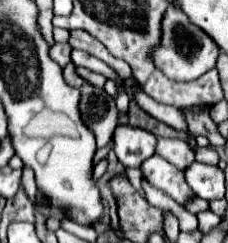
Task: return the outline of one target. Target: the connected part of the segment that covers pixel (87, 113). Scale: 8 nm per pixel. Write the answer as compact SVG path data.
M70 62L64 68L64 80L66 84L80 90L80 116L84 124L94 132L96 148L104 148L112 142L114 128L118 124L118 112L116 112L116 100L108 96L104 90L94 88L86 80L82 80L76 74L76 66Z

